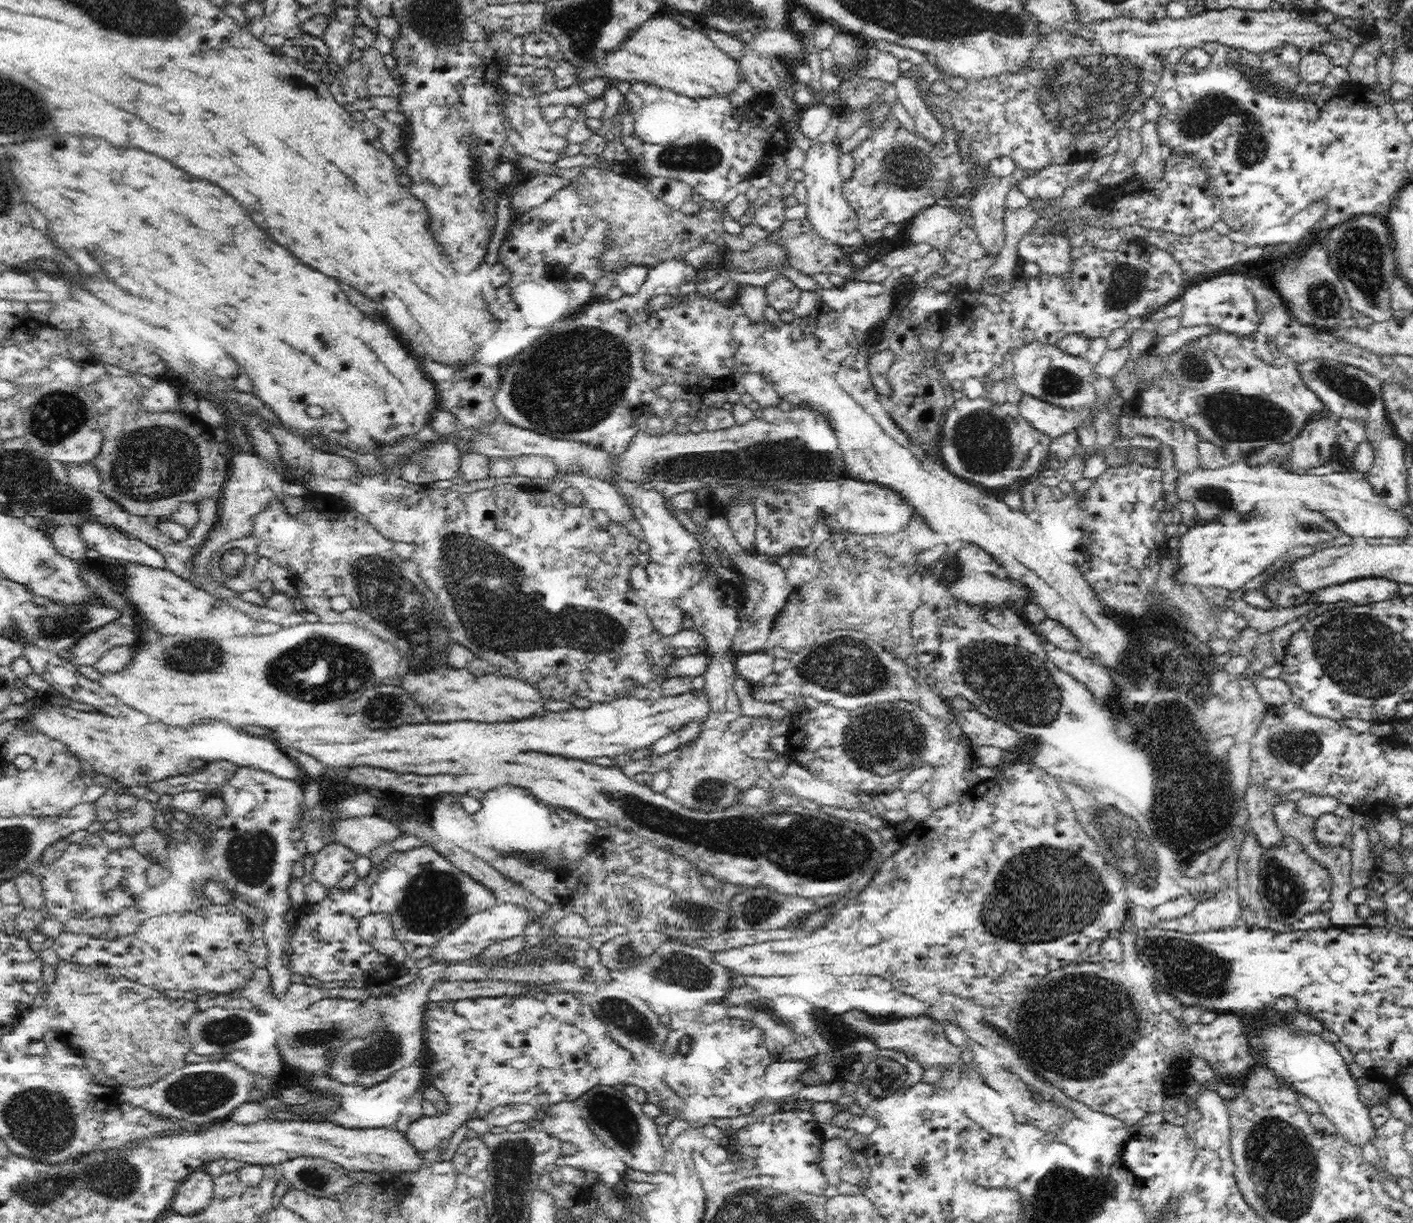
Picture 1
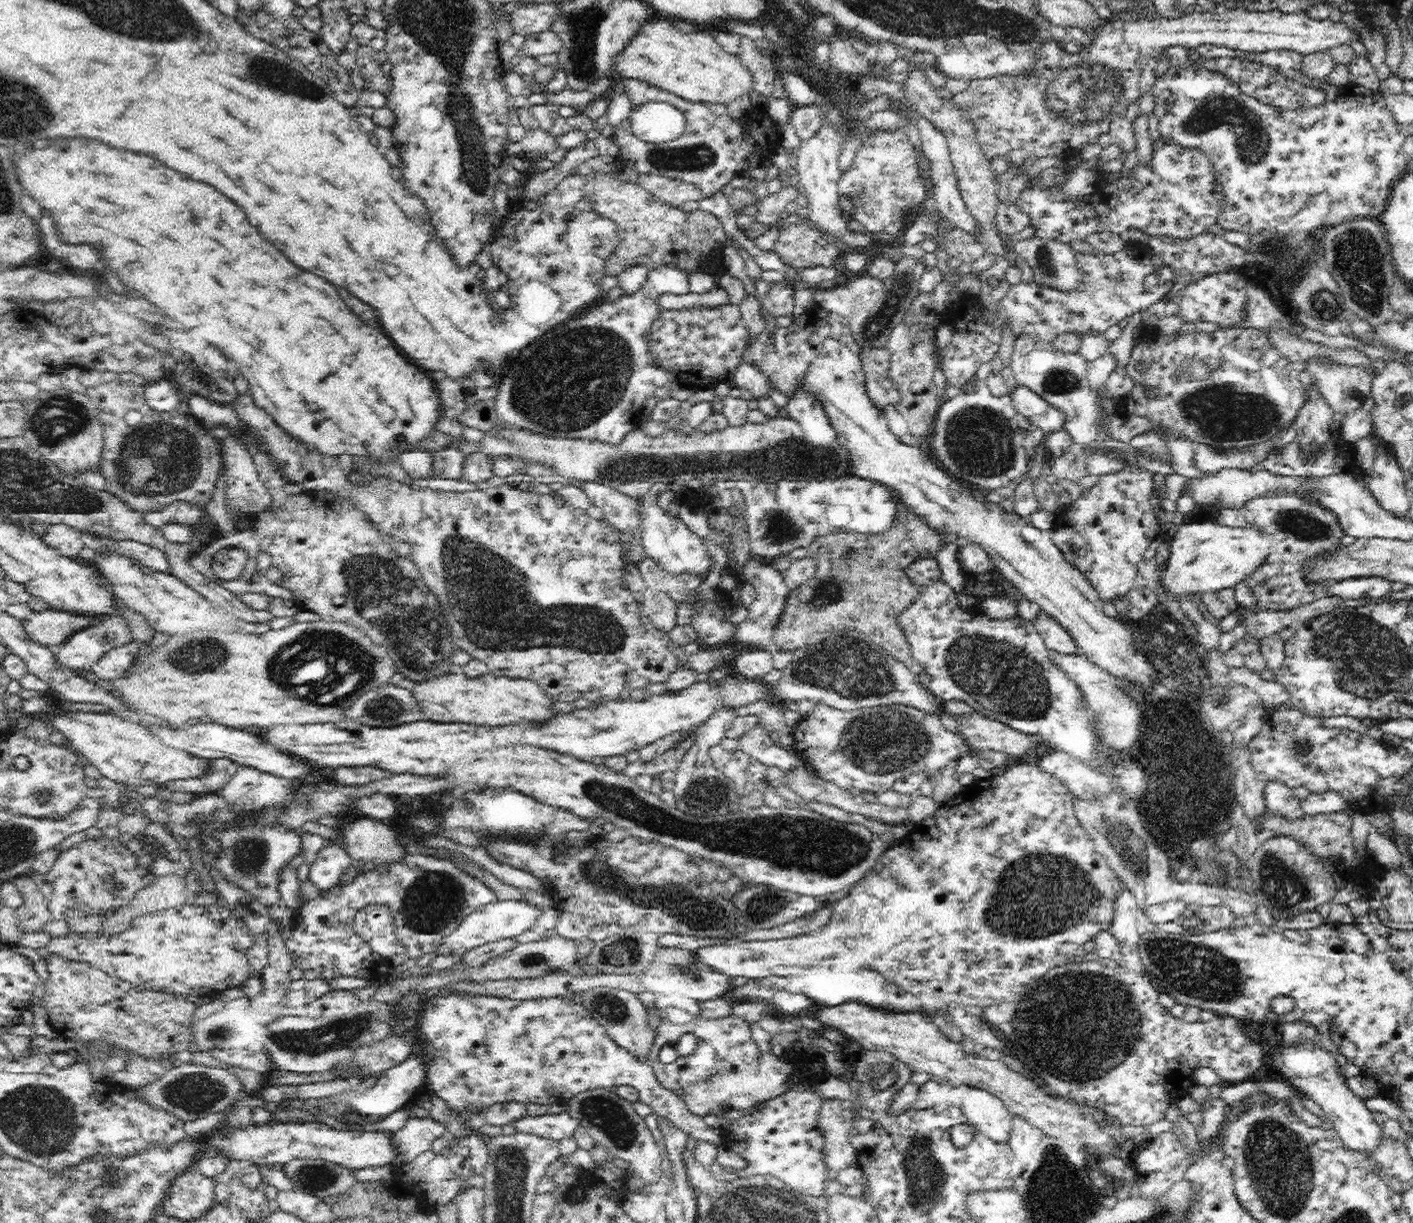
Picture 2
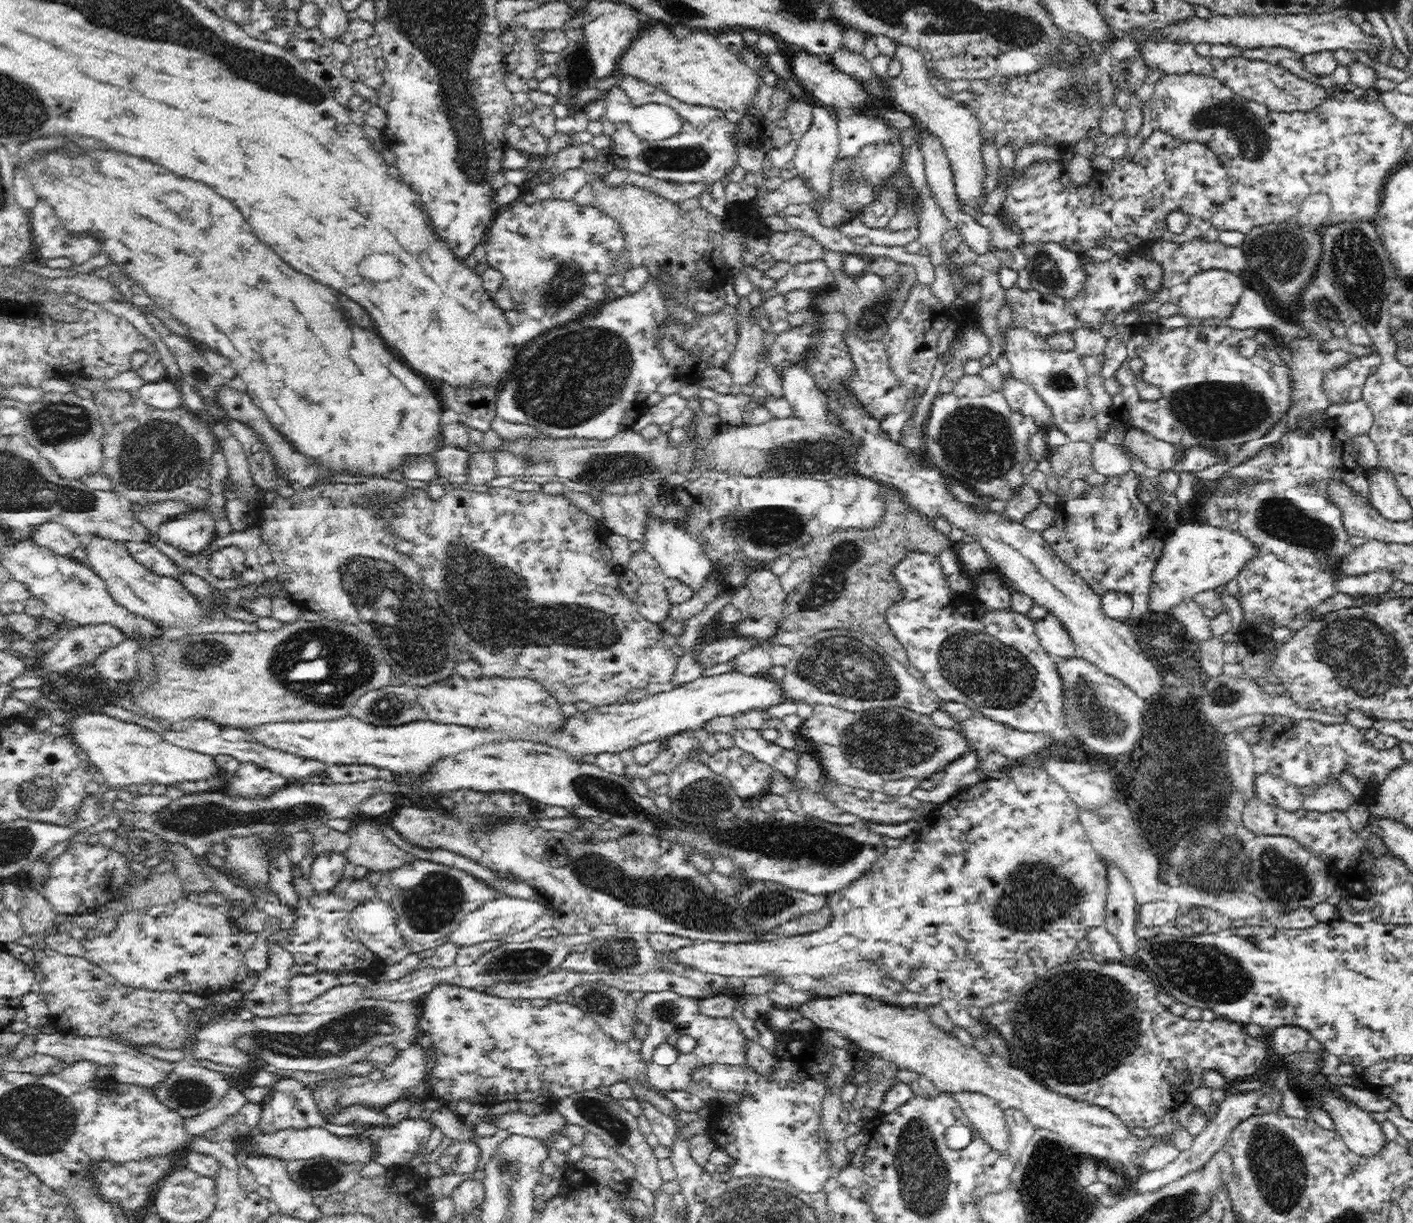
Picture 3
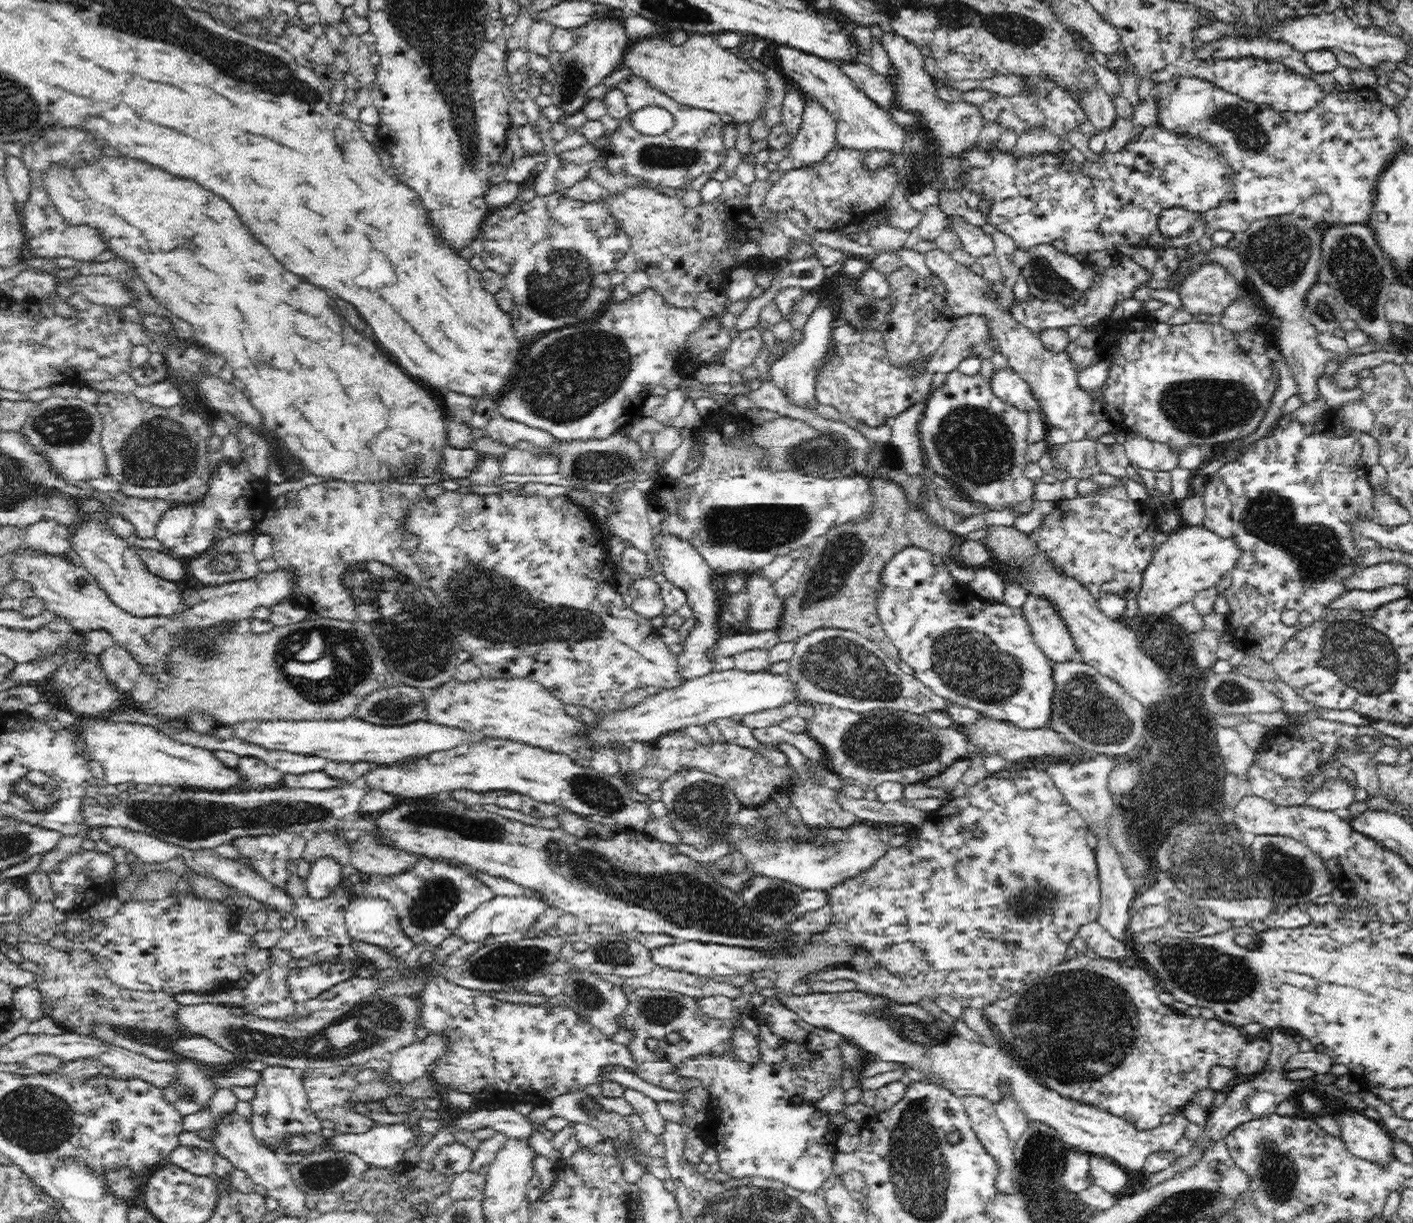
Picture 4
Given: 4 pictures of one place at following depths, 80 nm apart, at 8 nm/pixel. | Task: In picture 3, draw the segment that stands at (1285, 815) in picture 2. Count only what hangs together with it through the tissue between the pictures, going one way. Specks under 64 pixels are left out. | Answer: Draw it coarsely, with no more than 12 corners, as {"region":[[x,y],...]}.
{"region":[[1274,775],[1257,778],[1257,798],[1286,812],[1304,793]]}

